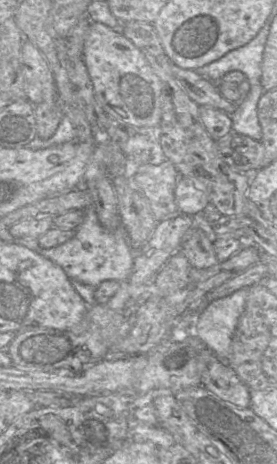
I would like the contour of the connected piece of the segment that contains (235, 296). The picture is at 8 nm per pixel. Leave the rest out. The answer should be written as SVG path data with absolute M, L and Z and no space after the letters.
M248 288L237 290L229 296L213 300L198 312L192 334L197 336L221 363L229 365L232 337L244 311L248 293Z

